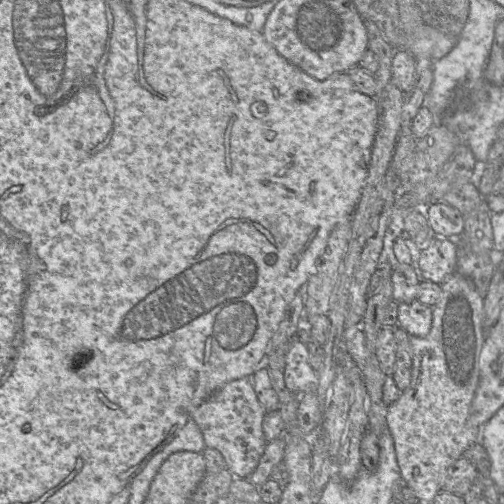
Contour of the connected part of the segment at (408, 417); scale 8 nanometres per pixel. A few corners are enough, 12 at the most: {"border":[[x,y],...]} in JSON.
{"border":[[458,272],[409,335],[410,385],[387,407],[420,502],[482,427],[470,423],[484,298]]}

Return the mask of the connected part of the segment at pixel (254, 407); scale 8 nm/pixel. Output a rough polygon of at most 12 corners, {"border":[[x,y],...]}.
{"border":[[252,378],[224,384],[190,418],[235,478],[267,446]]}

